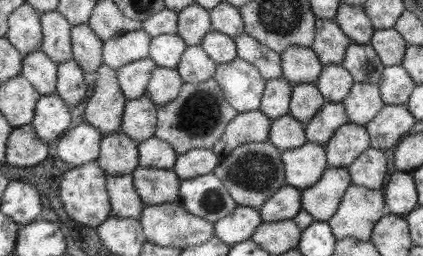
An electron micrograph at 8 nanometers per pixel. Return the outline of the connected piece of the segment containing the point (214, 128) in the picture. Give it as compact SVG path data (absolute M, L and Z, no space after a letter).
M216 78L196 84L186 82L174 100L159 107L155 135L168 141L180 155L195 149L213 149L236 113Z

